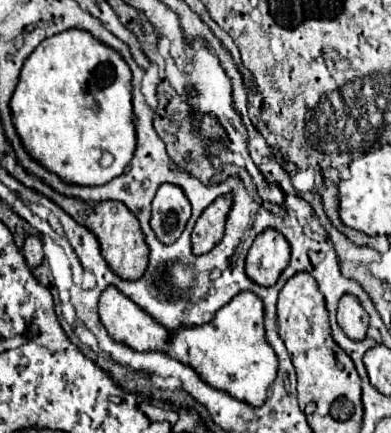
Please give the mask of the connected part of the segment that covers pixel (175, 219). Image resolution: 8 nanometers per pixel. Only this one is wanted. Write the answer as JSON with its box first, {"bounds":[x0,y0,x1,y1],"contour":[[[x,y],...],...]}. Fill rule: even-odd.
{"bounds":[151,183,191,243],"contour":[[[163,183],[153,199],[151,227],[163,243],[179,239],[185,223],[191,217],[191,203],[179,185]]]}

